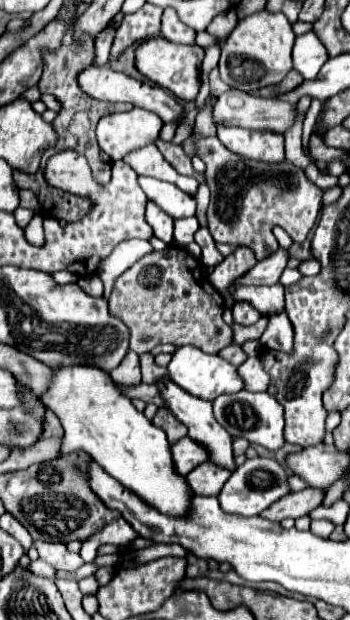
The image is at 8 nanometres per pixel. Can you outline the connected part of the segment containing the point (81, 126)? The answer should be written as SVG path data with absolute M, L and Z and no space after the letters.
M72 28L68 30L68 34L64 36L64 44L58 52L46 52L44 54L44 74L38 82L40 92L48 92L52 94L58 102L60 102L60 110L56 114L56 118L52 120L52 128L58 134L58 142L54 144L54 148L50 148L46 152L48 154L56 154L64 148L74 148L80 154L86 156L90 168L92 168L92 176L94 180L98 180L100 184L108 184L110 180L110 168L112 168L112 160L110 156L106 156L106 152L102 152L98 148L96 142L96 124L102 116L112 114L112 112L124 112L130 110L130 104L112 104L112 102L100 102L94 100L92 96L86 96L86 92L82 92L82 88L78 86L78 72L82 72L82 68L88 68L94 64L94 42L92 40L84 40L84 48L76 48L76 44L72 42Z

